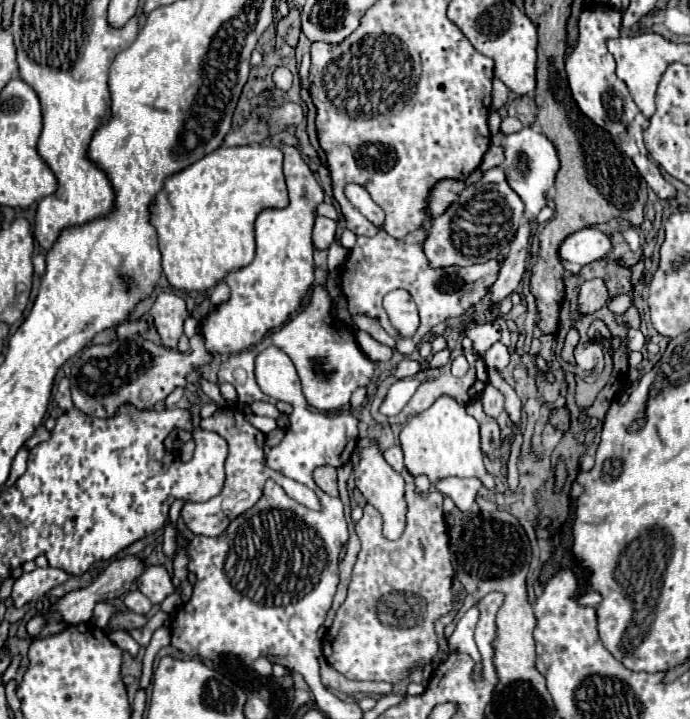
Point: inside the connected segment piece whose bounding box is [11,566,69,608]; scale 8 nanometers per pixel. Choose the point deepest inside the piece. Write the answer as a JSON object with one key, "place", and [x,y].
{"place":[30,587]}

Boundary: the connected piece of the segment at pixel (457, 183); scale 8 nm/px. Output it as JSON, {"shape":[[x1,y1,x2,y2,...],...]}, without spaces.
{"shape":[[445,178,435,188,431,188,427,196,427,216,441,216,459,196,459,192,465,188,461,180]]}

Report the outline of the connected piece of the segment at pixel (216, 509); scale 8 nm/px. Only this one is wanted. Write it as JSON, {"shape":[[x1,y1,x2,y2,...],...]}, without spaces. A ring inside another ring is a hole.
{"shape":[[219,408,213,416,201,420,201,428,209,426,209,430,217,432,223,436,229,444,229,456,225,464,225,488,219,496,199,502,199,504,185,504,181,510,181,518,185,526,193,534,203,534,203,536,219,536,225,532,229,522,249,510,263,494,263,486,267,480,267,466,265,466,265,456,263,456,263,446,265,446,265,434,257,430,241,410,235,408]]}

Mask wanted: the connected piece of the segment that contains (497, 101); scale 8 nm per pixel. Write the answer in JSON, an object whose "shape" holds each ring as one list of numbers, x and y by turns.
{"shape":[[495,78,493,80,493,104,491,104,491,108,493,110,501,110,505,106,505,102,507,102,507,96,509,96,507,86,501,80]]}

